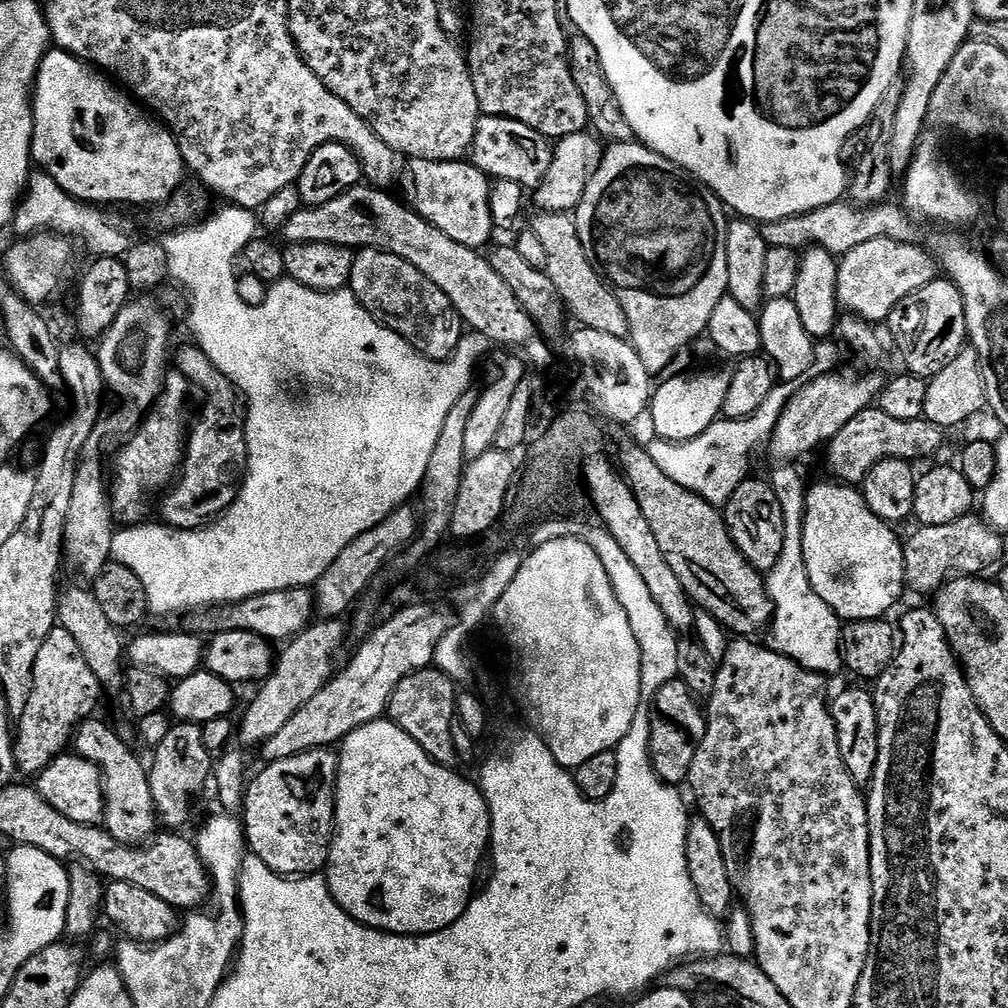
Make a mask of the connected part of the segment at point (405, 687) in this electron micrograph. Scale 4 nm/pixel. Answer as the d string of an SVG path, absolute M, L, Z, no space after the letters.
M429 666L402 678L388 699L387 719L392 720L434 762L445 764L448 768L456 768L458 757L454 750L454 738L450 735L450 726L456 723L456 693L458 685L445 672L439 672L434 666Z

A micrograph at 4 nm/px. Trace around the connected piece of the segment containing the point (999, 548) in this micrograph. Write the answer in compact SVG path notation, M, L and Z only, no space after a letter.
M972 512L943 526L921 525L917 529L904 542L905 583L924 594L931 595L947 581L946 570L956 569L959 575L984 574L987 568L995 569L1004 556L1004 540L1000 537L1003 535Z

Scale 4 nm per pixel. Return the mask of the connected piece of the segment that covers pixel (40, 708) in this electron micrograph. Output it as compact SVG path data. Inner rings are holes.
M59 626L50 630L38 658L34 658L34 682L30 690L30 700L18 718L14 728L12 749L16 755L16 766L29 778L35 777L54 758L69 747L70 739L81 720L91 717L96 703L102 697L100 682L90 670L82 651L74 642L68 630ZM20 724L20 725L19 725Z

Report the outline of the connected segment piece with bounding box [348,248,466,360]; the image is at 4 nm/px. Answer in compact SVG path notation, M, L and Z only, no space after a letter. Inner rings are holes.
M377 248L359 249L353 255L348 282L351 292L358 298L358 302L379 324L384 324L390 330L394 330L394 334L398 334L406 342L410 342L410 346L414 346L414 350L418 350L426 358L448 360L456 352L458 342L466 331L464 320L458 314L458 310L454 310L450 298L446 298L446 294L442 294L442 290L438 290L438 286L434 286L434 282L430 282L430 278L426 278L426 274L422 274L422 270L418 270L414 266L410 266L410 262L398 258L398 254L390 254Z

